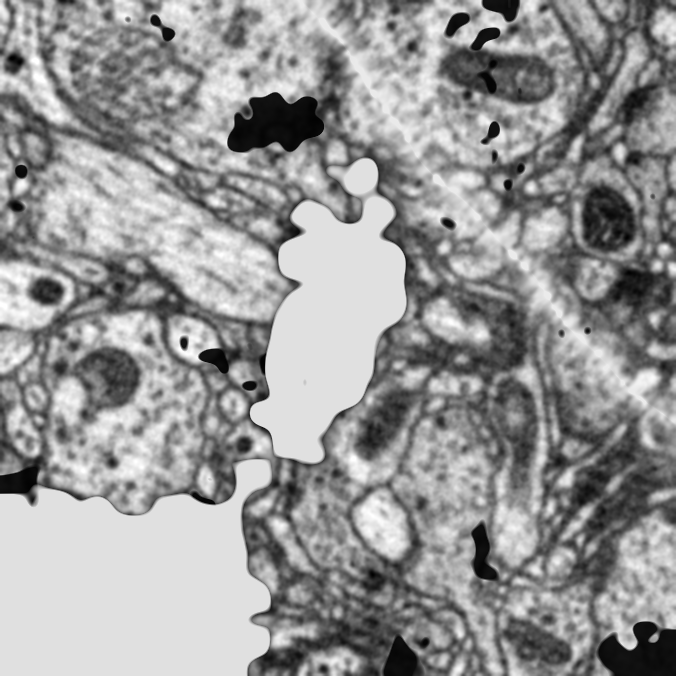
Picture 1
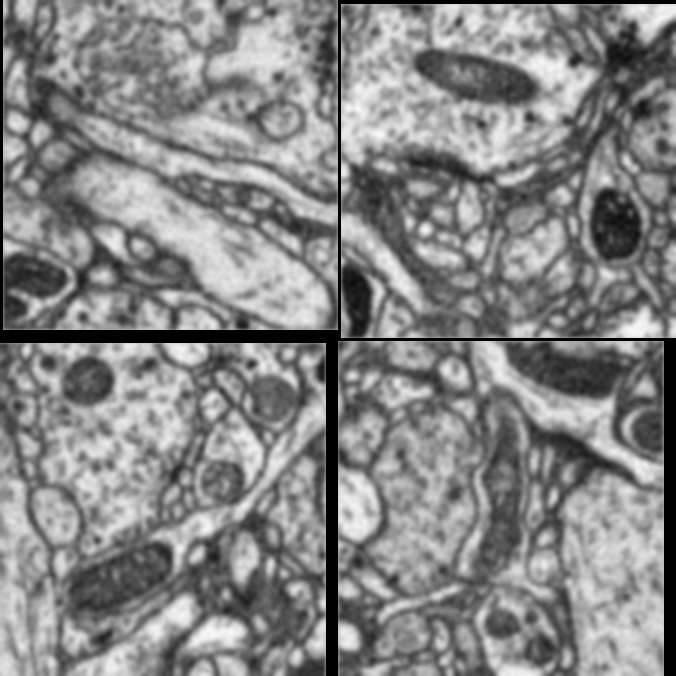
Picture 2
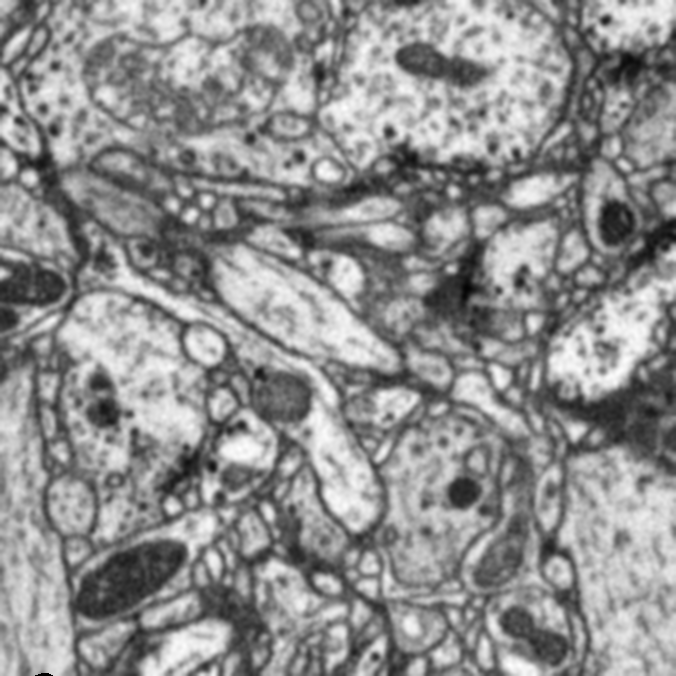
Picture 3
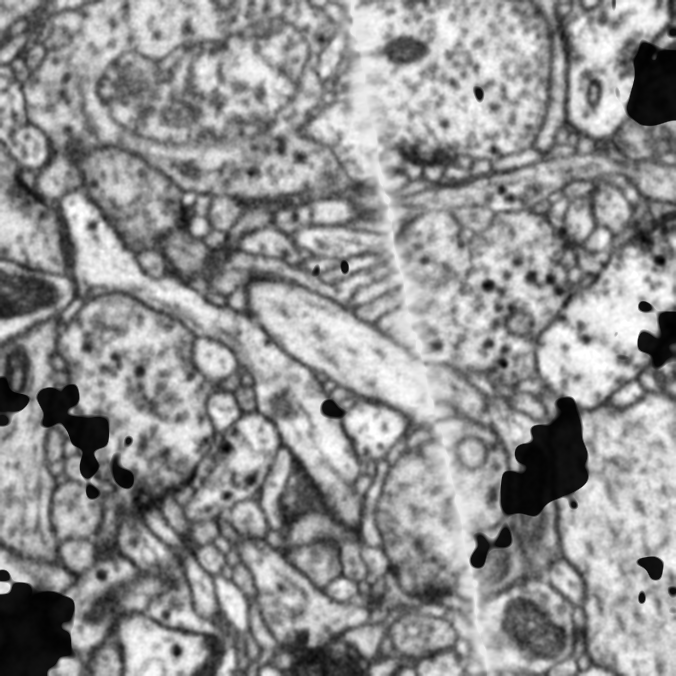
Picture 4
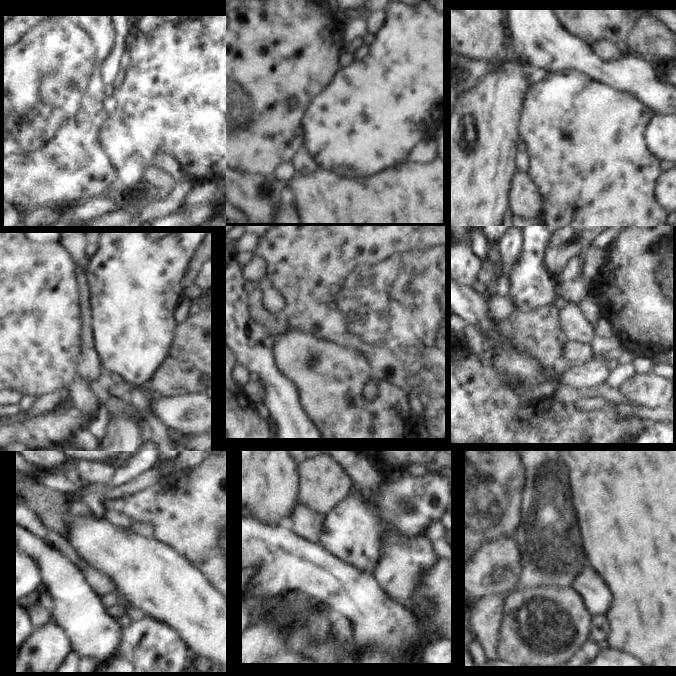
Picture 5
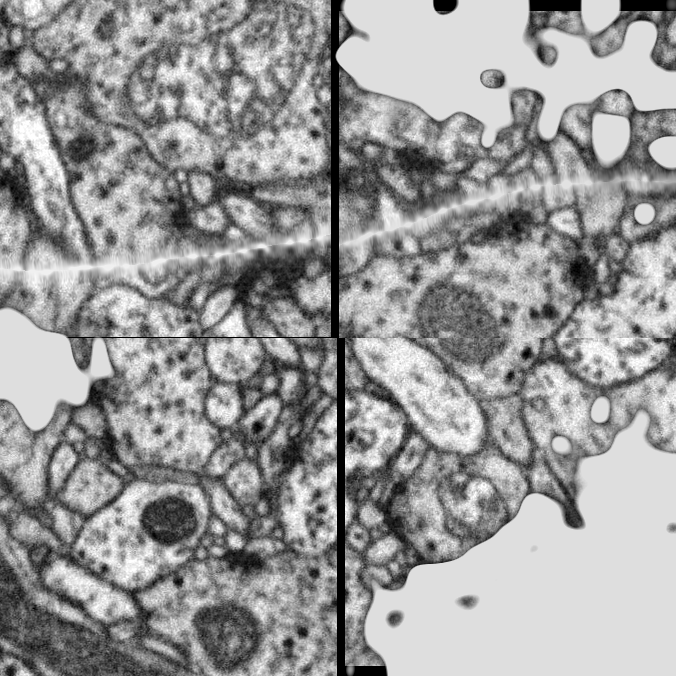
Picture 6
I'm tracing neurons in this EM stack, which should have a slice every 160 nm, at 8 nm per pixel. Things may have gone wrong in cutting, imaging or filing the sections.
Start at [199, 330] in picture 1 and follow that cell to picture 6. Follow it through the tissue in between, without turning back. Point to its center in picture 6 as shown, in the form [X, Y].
[234, 353]

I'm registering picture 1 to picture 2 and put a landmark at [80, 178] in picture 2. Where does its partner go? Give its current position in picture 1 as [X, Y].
[82, 192]

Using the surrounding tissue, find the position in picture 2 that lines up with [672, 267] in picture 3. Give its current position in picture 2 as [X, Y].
[674, 271]

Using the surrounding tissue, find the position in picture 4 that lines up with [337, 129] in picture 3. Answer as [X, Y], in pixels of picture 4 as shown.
[339, 136]

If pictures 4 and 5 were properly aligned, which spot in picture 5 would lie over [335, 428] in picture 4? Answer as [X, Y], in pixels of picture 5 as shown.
[124, 642]

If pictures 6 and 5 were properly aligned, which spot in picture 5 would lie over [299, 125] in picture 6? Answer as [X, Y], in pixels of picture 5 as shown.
[90, 141]

